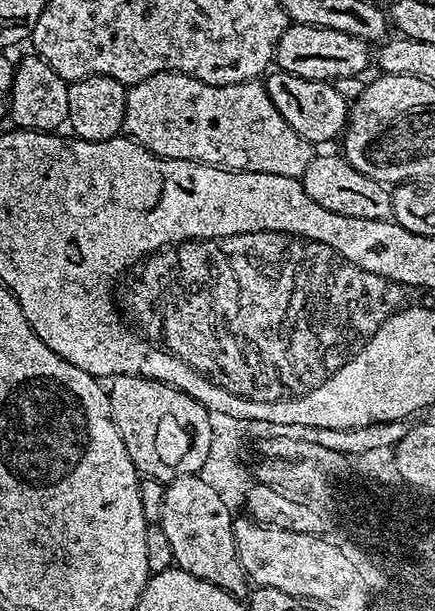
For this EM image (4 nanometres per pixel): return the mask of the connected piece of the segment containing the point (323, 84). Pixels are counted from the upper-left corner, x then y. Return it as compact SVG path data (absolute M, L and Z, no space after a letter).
M273 70L264 77L263 83L271 102L275 102L275 110L283 114L287 126L291 126L291 130L295 130L310 144L320 146L328 140L335 139L336 136L338 139L344 133L351 104L339 94L328 79L312 80Z

